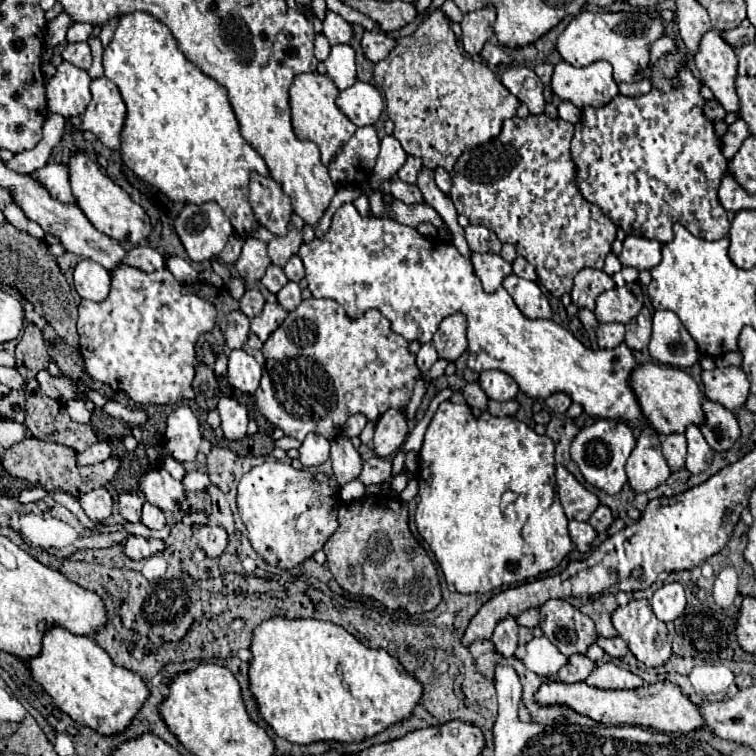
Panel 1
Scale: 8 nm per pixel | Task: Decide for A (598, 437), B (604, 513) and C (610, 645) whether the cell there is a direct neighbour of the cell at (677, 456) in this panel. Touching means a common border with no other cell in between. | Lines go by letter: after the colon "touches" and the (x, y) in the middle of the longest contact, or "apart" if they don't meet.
A: apart
B: apart
C: apart

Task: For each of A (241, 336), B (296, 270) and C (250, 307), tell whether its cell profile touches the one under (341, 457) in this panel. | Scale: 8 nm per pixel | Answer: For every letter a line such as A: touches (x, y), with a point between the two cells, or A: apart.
A: apart
B: apart
C: apart

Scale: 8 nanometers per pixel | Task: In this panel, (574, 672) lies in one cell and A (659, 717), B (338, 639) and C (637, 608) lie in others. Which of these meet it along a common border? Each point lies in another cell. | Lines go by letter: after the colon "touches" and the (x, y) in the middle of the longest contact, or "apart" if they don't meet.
A: touches (569, 683)
B: apart
C: apart

